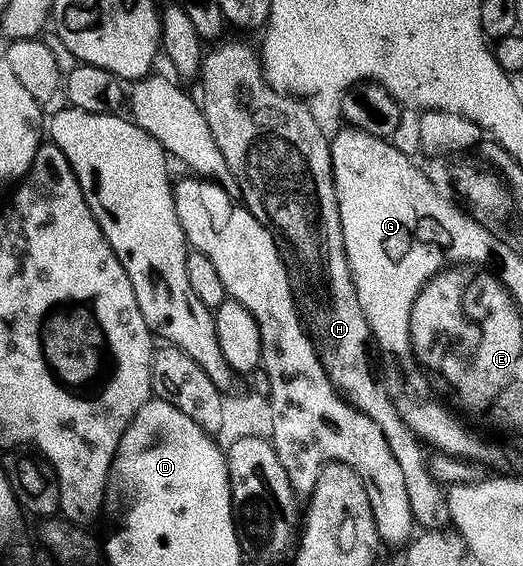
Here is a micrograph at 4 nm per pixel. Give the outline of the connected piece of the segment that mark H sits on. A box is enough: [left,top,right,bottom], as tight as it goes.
[198,41,450,530]

